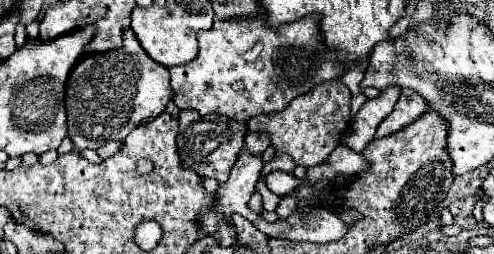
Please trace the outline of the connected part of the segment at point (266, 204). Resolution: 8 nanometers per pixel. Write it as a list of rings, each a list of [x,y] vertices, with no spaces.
[[[260,177],[260,179],[258,180],[255,189],[262,196],[263,209],[268,212],[274,212],[281,198],[279,198],[277,195],[274,195],[274,193],[272,193],[266,187],[266,184],[263,183],[262,177]]]

